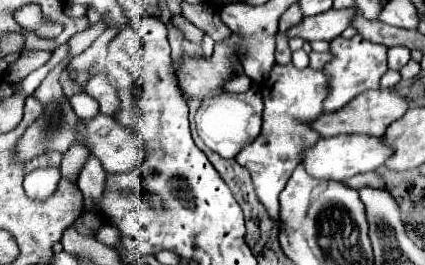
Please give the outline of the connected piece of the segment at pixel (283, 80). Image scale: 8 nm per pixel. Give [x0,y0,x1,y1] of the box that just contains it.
[235,64,325,226]

